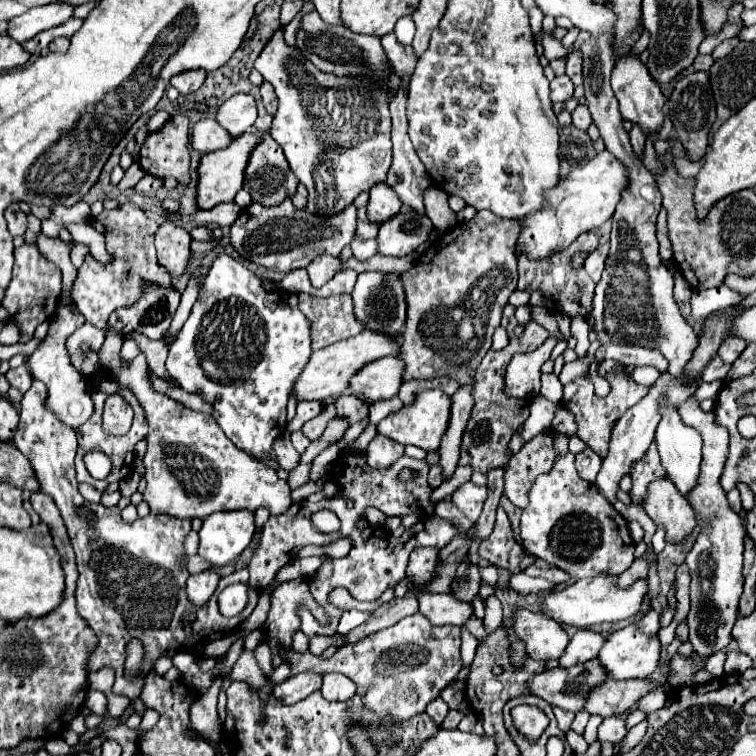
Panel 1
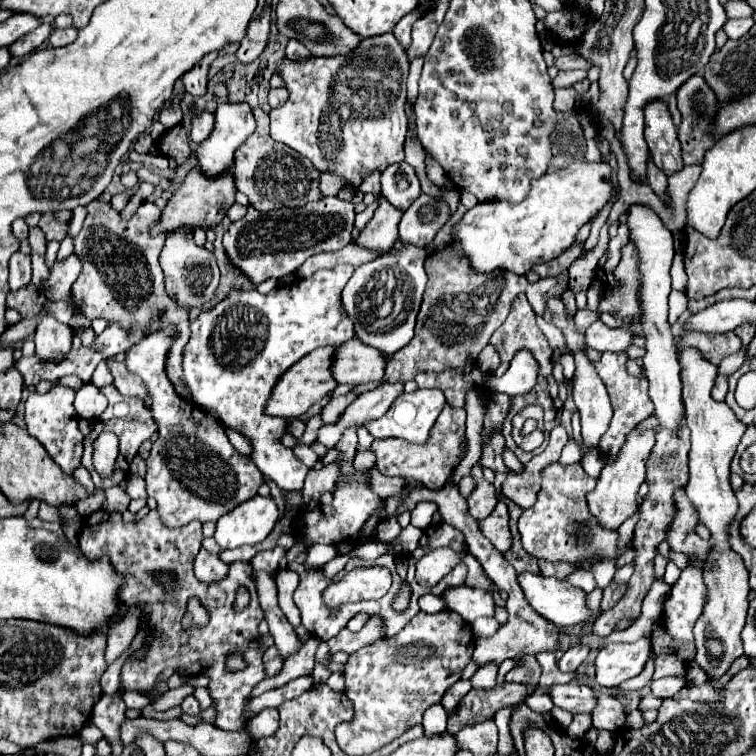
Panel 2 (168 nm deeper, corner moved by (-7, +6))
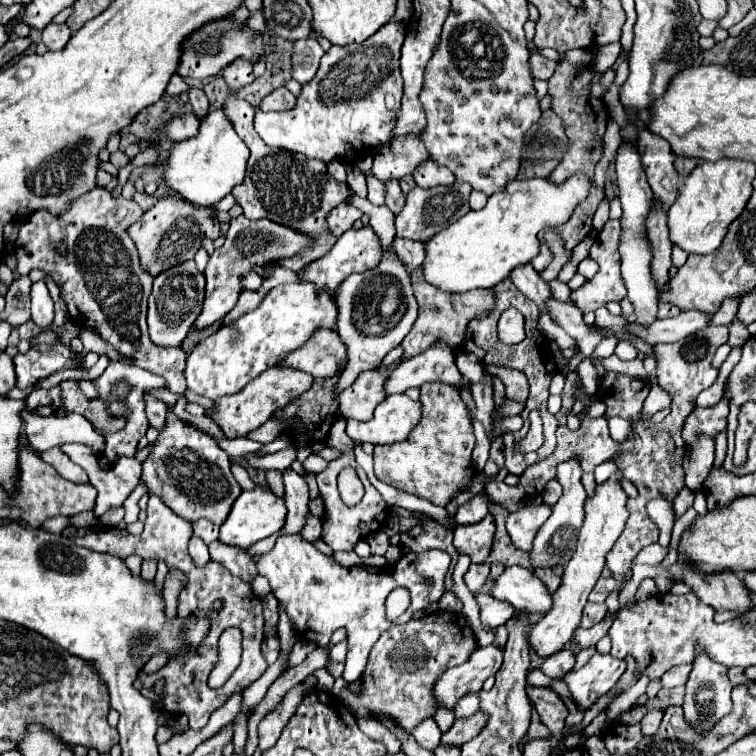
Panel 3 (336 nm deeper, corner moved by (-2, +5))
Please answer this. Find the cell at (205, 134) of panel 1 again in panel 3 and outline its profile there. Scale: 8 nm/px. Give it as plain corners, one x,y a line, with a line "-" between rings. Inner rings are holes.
193,113
177,115
177,117
173,117
173,121
171,121
169,127
167,127
167,135
169,135
169,139
173,139
173,141
197,137
199,123
201,123
201,119
197,119
197,115
193,115

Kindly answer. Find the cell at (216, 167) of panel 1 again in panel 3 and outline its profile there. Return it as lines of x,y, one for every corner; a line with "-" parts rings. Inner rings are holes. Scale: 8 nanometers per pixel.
165,195
147,213
143,213
143,217
137,223
129,227
129,235
139,249
141,265
145,267
145,271
149,271
151,275
159,275
161,271
173,265
193,259
195,251
199,249
205,237
215,239
219,235
215,223
217,223
215,207
197,207
187,199
181,199
179,195

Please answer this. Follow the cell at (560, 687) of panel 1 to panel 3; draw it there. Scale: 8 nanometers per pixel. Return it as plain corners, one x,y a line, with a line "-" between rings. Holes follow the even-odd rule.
479,709
471,717
457,719
453,723
453,727
443,733
441,743
447,743
447,745
463,745
463,743
471,741
475,735
479,735
481,733
481,727
485,727
485,711

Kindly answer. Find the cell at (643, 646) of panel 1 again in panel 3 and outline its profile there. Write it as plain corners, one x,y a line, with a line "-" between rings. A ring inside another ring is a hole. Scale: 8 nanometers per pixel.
595,653
589,659
589,663
585,663
575,673
569,673
565,677
565,683
573,693
573,699
583,709
589,709
601,695
605,695
615,685
623,671
625,671
623,659
617,659
609,653
607,655

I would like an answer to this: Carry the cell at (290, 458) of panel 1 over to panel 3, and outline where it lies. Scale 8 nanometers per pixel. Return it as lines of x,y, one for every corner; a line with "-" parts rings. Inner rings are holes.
309,455
305,461
303,461
303,467
307,471
313,471
313,473
321,473
325,467
327,467
327,461
321,459
319,455

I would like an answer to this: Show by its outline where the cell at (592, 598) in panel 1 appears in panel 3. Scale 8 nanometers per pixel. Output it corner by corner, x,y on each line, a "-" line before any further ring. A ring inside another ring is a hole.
519,565
507,567
503,575
493,583
491,595
495,599
511,603
517,611
545,615
553,607
553,599
545,583
533,575
533,571

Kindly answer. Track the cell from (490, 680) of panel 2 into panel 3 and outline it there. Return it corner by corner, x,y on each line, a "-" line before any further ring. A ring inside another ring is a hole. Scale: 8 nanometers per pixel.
467,693
457,701
455,715
467,717
467,715
473,715
473,711
477,711
477,709
479,709
479,693

